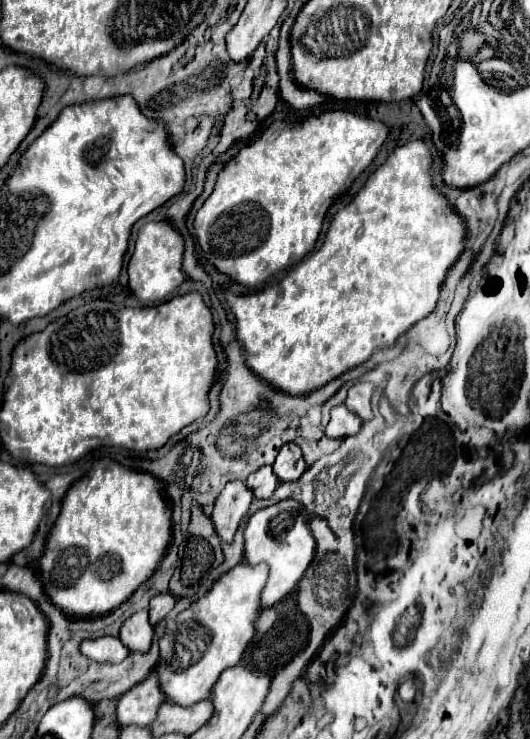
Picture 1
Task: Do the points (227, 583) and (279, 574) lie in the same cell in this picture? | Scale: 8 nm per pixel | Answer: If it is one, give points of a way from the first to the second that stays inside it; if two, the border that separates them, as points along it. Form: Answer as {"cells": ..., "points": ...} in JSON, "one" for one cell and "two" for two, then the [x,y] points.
{"cells":"two","points":[[243,561],[251,565],[261,563],[268,565],[268,579],[260,596],[261,609]]}

